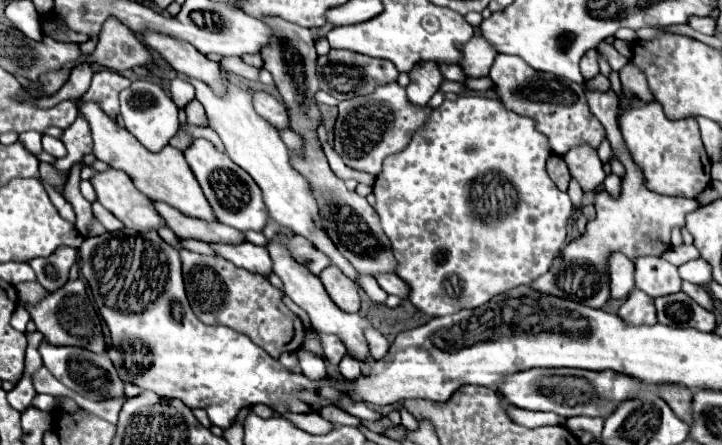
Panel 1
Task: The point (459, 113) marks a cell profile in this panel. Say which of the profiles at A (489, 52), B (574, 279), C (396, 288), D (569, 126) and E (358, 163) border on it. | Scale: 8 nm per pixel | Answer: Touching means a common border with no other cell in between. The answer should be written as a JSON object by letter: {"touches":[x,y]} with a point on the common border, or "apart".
{"A":"apart","B":{"touches":[546,272]},"C":{"touches":[403,282]},"D":{"touches":[526,117]},"E":{"touches":[406,144]}}

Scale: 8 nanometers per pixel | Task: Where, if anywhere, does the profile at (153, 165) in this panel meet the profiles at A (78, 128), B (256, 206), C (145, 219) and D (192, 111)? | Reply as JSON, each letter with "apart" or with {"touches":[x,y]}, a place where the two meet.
{"A":{"touches":[89,130]},"B":{"touches":[200,186]},"C":{"touches":[132,182]},"D":"apart"}

